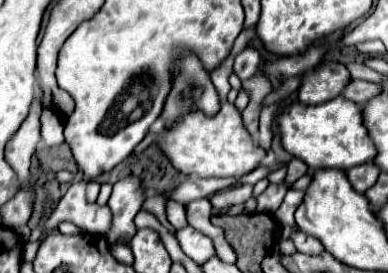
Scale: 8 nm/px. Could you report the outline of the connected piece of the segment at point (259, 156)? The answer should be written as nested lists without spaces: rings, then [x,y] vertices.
[[[255,26],[242,31],[232,46],[229,58],[211,72],[213,84],[221,100],[221,110],[217,114],[209,118],[201,112],[193,112],[179,120],[177,126],[161,132],[159,144],[177,170],[185,174],[195,174],[199,178],[241,178],[257,166],[261,166],[267,152],[255,140],[251,140],[251,134],[243,126],[241,112],[227,102],[227,95],[231,89],[228,78],[233,72],[234,59],[246,44],[255,38]]]

